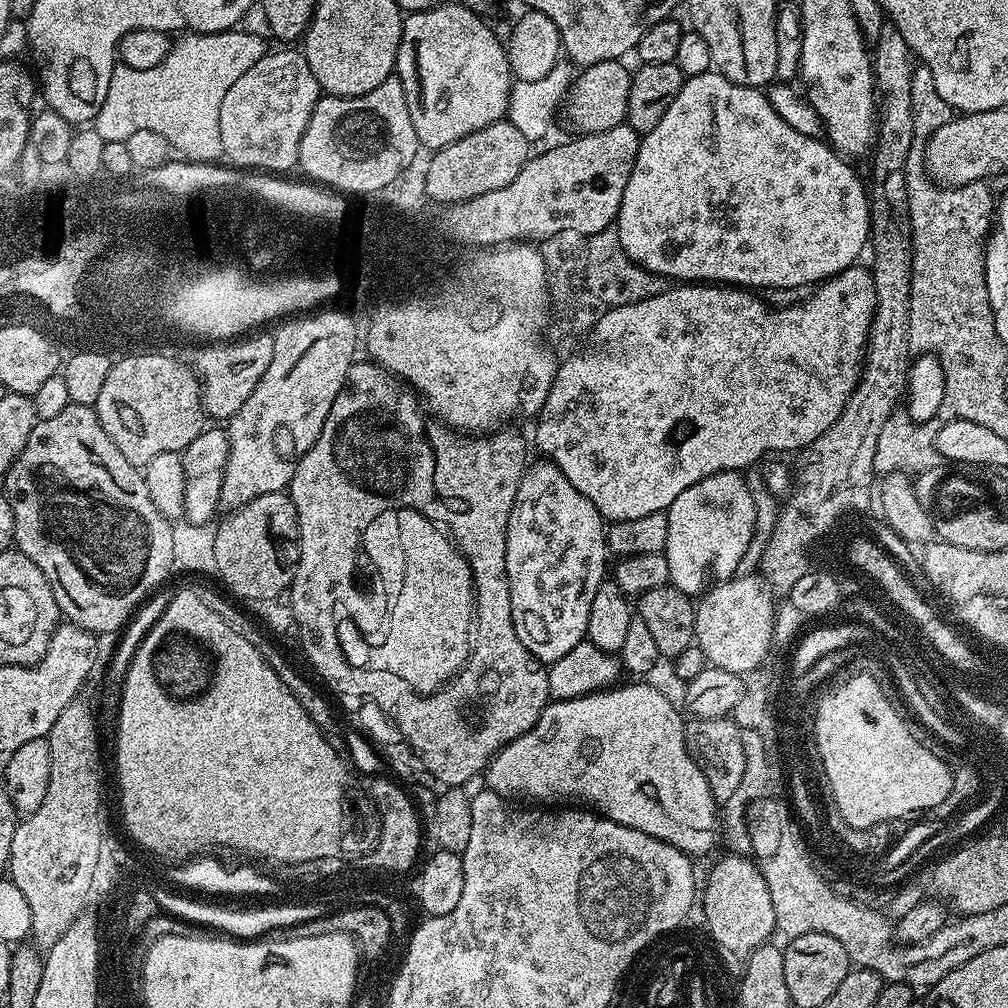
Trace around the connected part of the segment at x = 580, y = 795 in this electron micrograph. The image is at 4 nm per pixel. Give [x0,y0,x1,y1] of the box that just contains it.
[486,682,722,858]

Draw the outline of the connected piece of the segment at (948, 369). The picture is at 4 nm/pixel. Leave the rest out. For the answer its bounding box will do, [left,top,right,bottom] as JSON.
[904,66,994,422]

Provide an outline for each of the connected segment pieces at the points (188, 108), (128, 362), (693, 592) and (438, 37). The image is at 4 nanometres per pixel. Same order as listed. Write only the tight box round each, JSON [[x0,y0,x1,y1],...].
[[94,31,270,161],[94,350,206,466],[662,471,756,598],[394,2,514,149]]

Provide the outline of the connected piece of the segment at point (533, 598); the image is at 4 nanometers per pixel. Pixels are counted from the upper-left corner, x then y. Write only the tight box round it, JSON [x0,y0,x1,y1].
[506,458,610,666]

